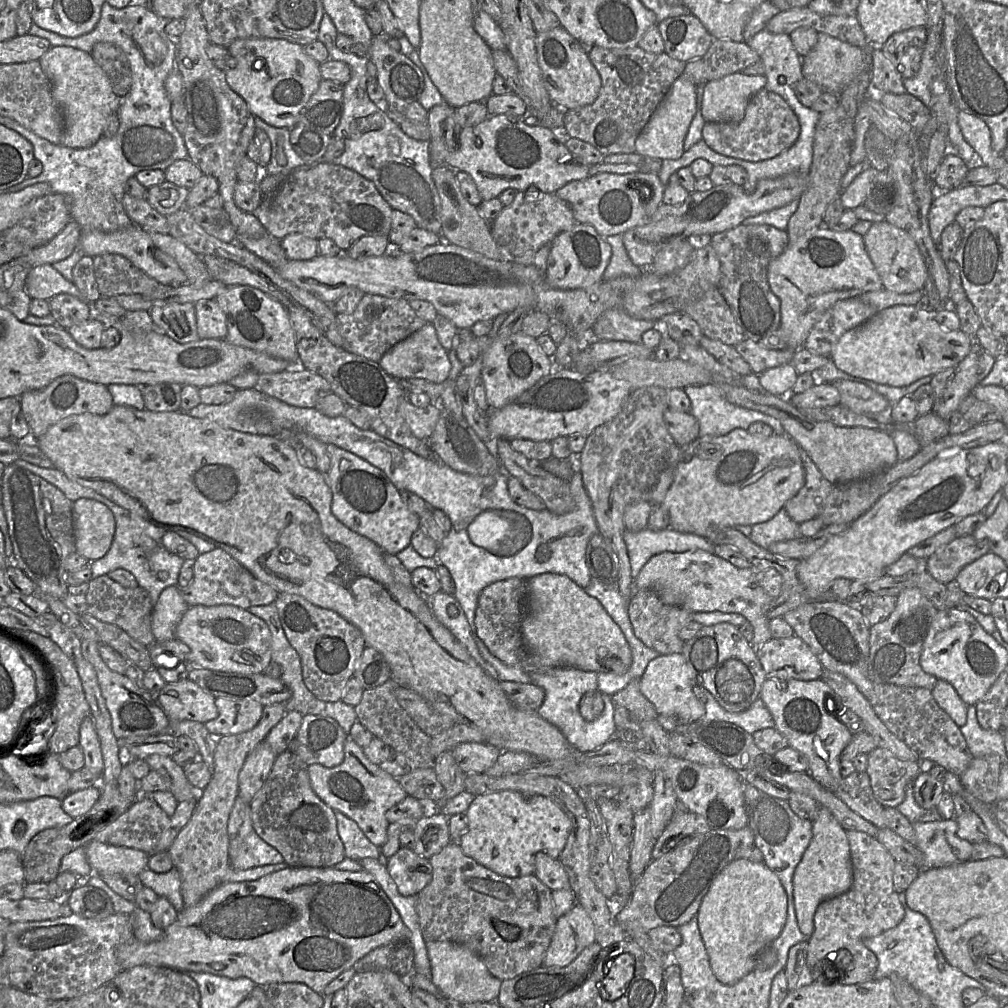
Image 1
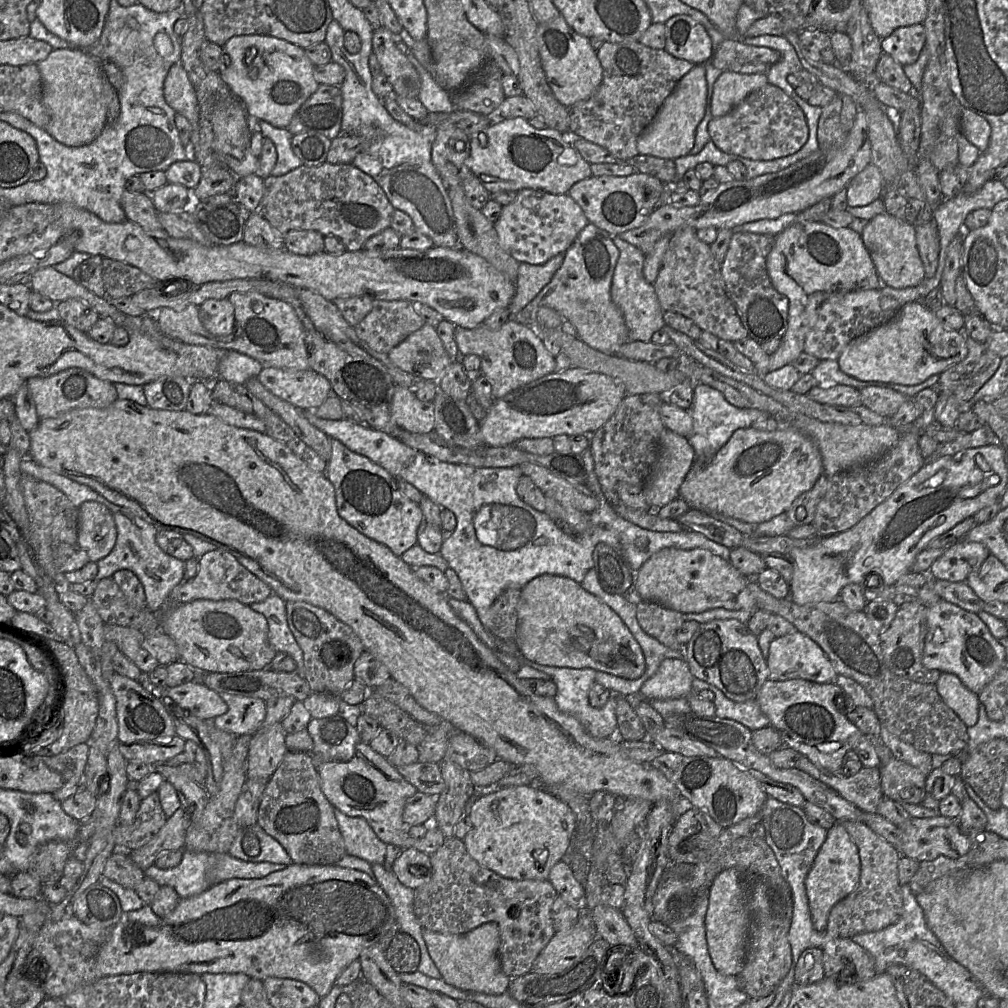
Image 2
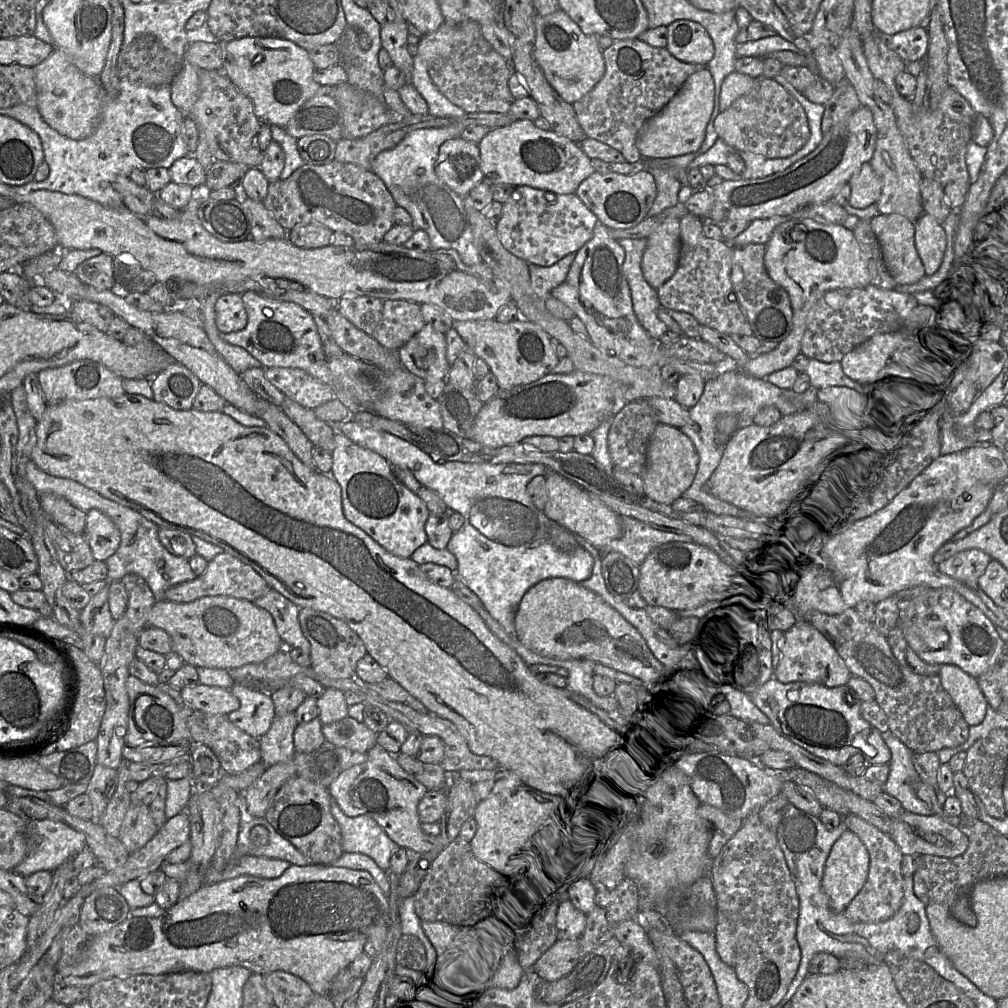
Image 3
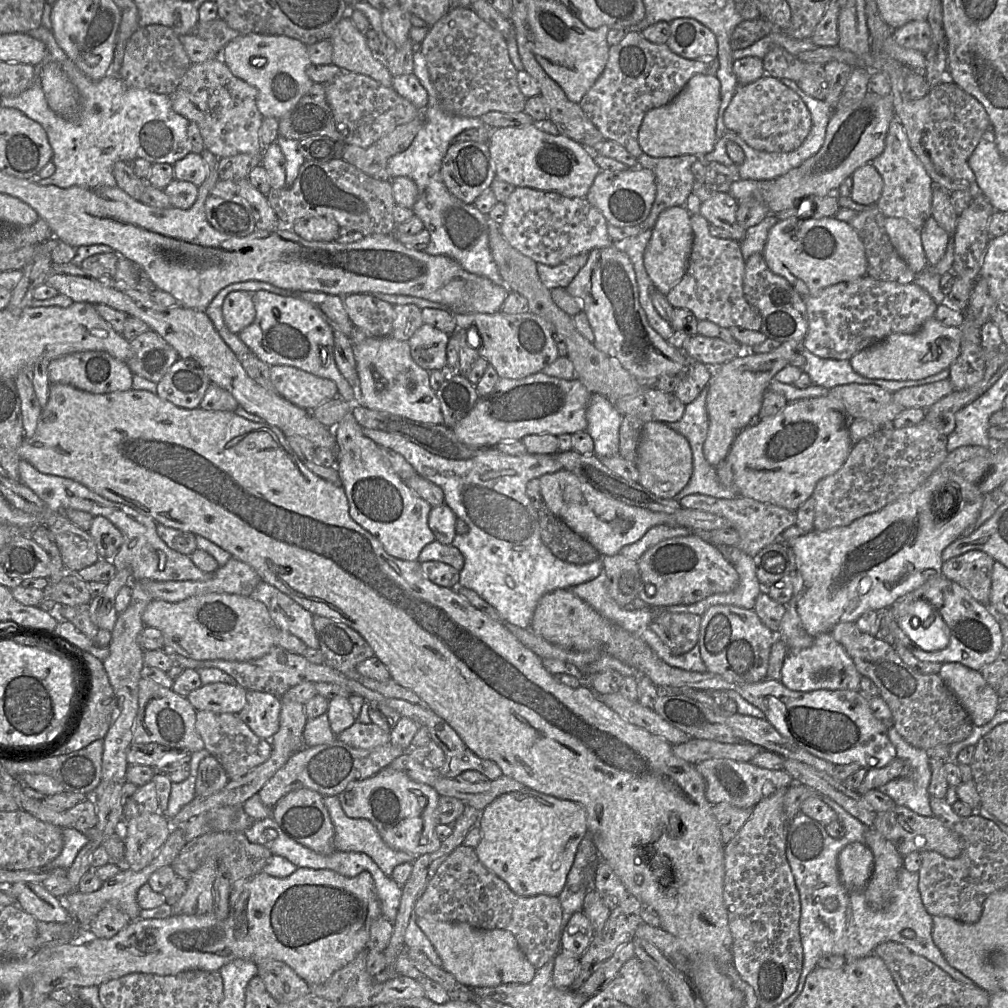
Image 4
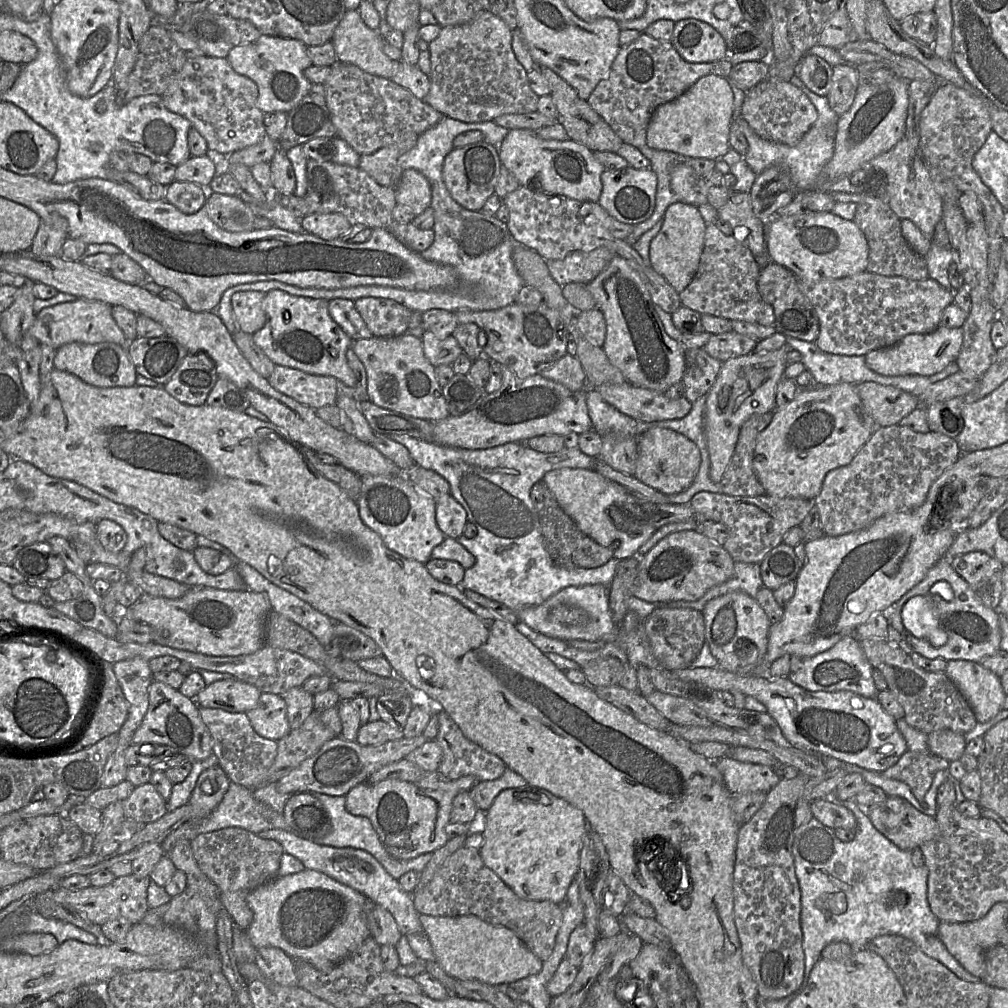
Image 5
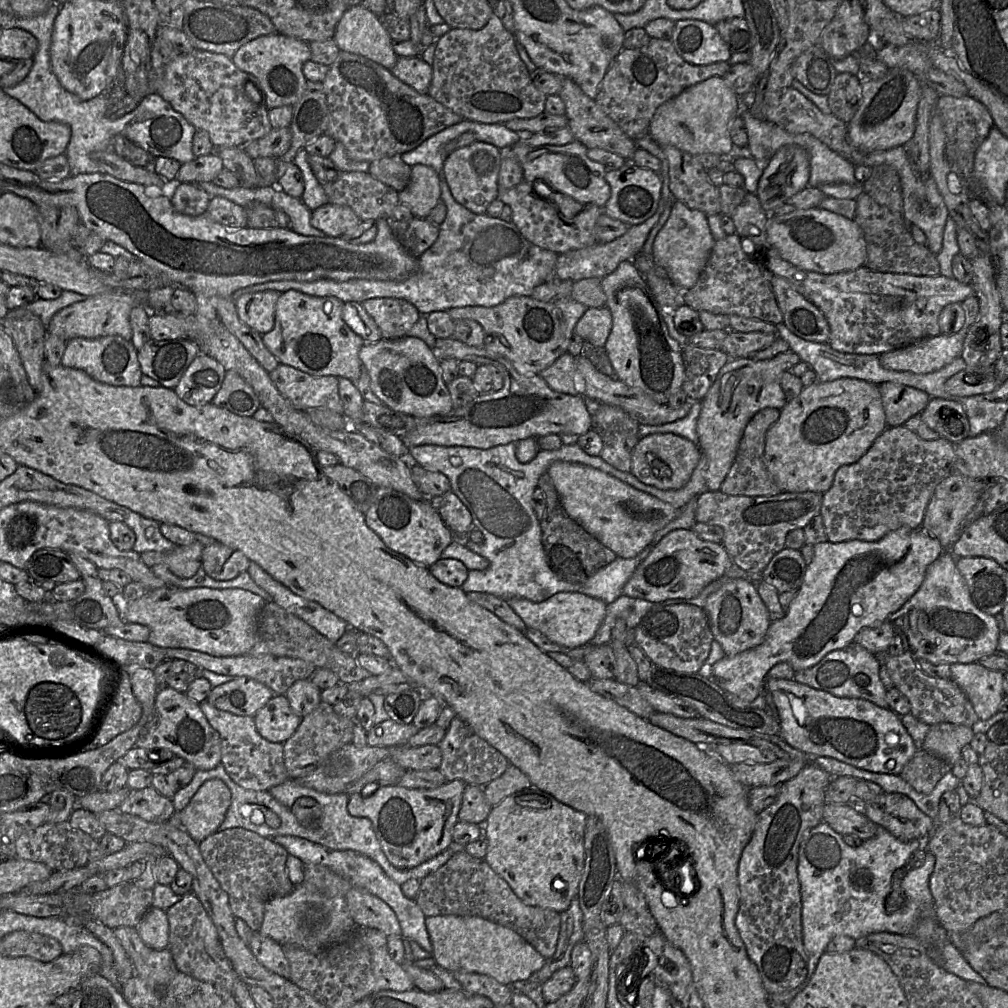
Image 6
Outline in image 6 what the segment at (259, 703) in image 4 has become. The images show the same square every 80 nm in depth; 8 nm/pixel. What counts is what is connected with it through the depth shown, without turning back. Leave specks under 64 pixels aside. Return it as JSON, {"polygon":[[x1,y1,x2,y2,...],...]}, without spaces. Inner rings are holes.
{"polygon":[[274,695,253,716,258,733,273,743,284,743,302,721,284,695]]}

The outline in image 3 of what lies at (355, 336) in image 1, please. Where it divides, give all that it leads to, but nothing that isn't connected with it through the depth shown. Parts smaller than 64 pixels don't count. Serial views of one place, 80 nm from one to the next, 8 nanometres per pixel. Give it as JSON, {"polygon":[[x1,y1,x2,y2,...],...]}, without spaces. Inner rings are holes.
{"polygon":[[383,300,382,318,372,337,390,351,397,351,426,324,420,304,407,300]]}

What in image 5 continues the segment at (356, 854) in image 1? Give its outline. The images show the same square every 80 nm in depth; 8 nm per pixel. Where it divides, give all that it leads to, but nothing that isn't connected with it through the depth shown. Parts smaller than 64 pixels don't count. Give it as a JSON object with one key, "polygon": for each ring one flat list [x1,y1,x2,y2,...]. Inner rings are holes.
{"polygon":[[313,793,313,796,324,806,331,824,329,833,322,838,313,840,313,843,335,848,354,848,366,851,396,880,408,871,421,873,431,859,432,853,426,853,410,860,398,860,391,857,380,842,370,820,363,816,353,816,347,812,345,796,329,796,320,793]]}

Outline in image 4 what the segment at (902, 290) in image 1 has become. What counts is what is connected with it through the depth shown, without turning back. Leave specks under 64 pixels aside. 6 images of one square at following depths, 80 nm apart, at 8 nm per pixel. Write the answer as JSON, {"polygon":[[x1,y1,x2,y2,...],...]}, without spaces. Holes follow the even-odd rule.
{"polygon":[[886,217,884,227,893,247,910,270,919,274,927,269,920,230,906,219,897,217]]}

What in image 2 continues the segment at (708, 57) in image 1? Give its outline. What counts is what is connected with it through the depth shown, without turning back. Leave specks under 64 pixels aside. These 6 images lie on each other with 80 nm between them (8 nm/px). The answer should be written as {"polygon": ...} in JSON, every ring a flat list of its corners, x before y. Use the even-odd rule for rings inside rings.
{"polygon":[[725,39,714,50,710,63,721,71,739,70,748,63,774,64,781,59,777,50,746,45,740,39]]}

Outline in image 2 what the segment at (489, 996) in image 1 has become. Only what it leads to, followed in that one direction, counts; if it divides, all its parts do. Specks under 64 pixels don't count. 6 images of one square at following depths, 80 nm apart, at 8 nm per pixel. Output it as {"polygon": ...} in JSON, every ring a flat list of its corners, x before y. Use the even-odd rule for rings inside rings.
{"polygon":[[494,922,485,923,465,934,443,934,423,929,428,953,449,985,460,990,500,995,508,990,511,979,501,969,498,957,500,933]]}

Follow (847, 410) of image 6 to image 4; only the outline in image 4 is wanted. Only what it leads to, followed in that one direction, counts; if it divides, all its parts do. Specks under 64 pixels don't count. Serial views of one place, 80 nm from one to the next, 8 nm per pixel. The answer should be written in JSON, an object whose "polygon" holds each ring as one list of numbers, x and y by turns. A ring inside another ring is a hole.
{"polygon":[[823,396,788,403,777,415,743,428,736,435,725,459,731,463,737,494,796,511,811,498,820,480,834,474,844,465,854,445,849,435,851,420,842,402]]}

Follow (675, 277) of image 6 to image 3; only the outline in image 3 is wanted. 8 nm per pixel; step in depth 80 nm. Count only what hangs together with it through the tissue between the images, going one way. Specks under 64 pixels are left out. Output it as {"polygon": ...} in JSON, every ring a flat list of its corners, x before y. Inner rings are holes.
{"polygon":[[666,218,648,237,641,268,645,280,658,289,676,271,680,253,680,219]]}

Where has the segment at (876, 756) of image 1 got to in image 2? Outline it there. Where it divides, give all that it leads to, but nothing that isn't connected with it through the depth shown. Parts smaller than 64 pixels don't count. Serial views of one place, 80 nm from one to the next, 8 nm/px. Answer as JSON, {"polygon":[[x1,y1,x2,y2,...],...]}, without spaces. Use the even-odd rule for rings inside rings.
{"polygon":[[892,757,887,764,879,766,881,778,881,790,883,797,891,799,900,804,920,804,926,797,926,775,919,769]]}

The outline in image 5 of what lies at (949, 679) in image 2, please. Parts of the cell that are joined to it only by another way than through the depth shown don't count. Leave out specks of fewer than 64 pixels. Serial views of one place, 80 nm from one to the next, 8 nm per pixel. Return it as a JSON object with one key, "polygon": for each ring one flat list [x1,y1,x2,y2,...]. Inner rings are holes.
{"polygon":[[949,660,944,674,967,700,978,723,989,721,1003,710,1006,695,1000,677,980,663]]}

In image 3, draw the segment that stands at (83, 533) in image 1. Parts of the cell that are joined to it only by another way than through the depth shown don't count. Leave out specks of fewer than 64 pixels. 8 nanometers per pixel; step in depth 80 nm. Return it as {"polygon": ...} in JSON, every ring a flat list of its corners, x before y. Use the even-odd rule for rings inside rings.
{"polygon":[[97,509,86,512,84,536,97,561,105,561,116,552,120,544,119,529,106,514]]}

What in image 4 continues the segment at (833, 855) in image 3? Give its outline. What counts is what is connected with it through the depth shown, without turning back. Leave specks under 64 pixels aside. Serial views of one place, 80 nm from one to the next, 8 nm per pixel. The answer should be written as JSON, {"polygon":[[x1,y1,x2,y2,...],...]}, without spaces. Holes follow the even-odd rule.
{"polygon":[[850,843,838,855,840,881,849,891,863,890,872,870,873,854,864,843]]}

